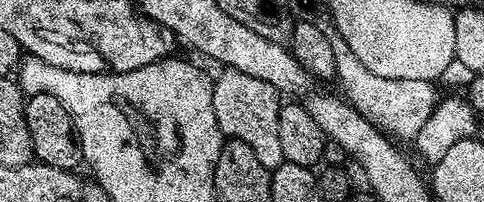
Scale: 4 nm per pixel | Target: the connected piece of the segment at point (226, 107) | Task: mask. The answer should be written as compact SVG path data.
M224 68L221 76L215 77L212 85L214 94L214 118L218 118L221 137L228 140L241 140L250 146L258 162L269 170L285 163L281 140L278 139L278 118L282 105L281 93L274 90L262 78L250 78L242 70Z

